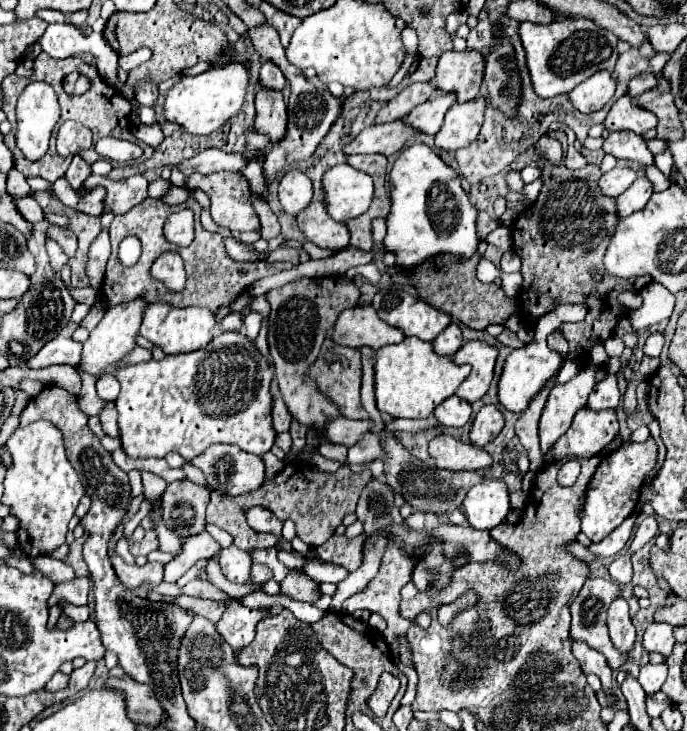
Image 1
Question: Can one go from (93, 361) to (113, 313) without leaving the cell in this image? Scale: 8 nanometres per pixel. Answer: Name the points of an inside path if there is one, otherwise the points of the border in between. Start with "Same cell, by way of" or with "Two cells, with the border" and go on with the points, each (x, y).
Same cell, by way of (105, 337)

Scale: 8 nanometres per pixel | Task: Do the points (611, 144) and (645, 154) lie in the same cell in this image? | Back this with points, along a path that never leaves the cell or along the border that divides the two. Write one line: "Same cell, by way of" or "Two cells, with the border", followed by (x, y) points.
Same cell, by way of (615, 146)

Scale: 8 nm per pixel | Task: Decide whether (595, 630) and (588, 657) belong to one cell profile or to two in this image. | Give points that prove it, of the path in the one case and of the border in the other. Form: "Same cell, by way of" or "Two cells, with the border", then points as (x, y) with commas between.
Two cells, with the border (571, 639), (581, 640), (589, 644), (589, 647), (601, 652), (601, 655), (604, 655), (608, 661), (609, 667), (613, 670)

